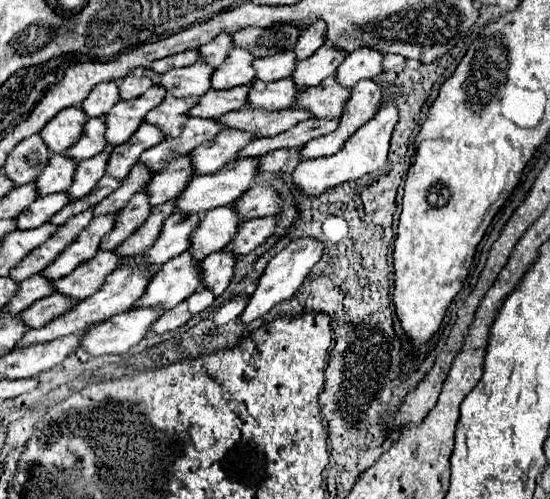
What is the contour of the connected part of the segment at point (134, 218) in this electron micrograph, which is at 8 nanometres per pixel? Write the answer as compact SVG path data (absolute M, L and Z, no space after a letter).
M140 191L126 203L126 207L122 207L116 213L114 227L108 235L102 237L100 249L112 251L114 247L118 247L130 233L134 233L134 229L138 229L138 225L142 225L142 221L148 217L148 213L150 213L148 197L144 195L144 191Z

